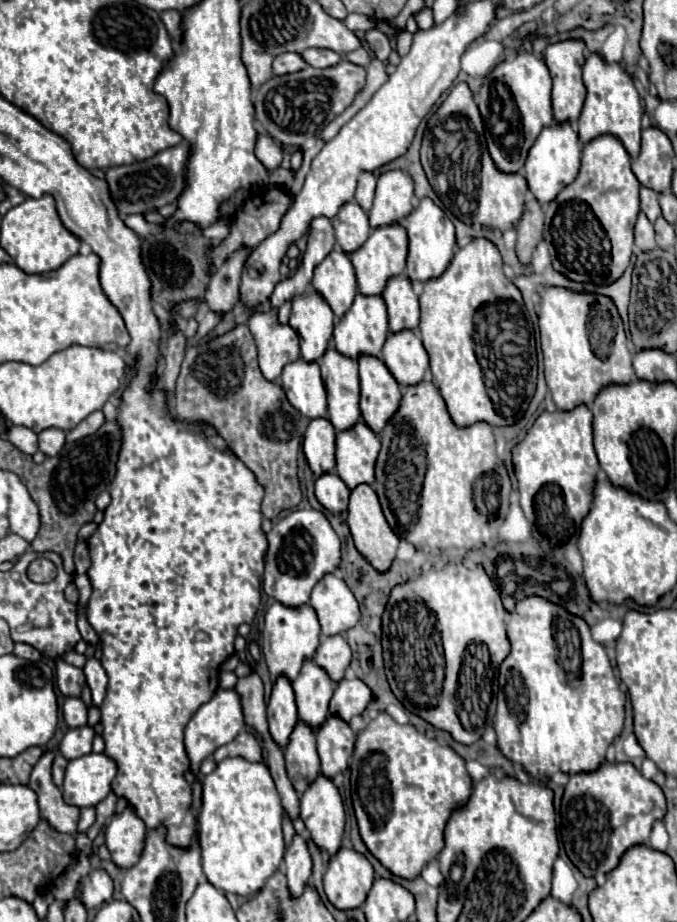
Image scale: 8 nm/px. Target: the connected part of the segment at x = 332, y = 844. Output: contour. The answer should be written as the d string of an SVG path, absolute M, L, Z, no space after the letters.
M320 774L302 794L300 810L300 818L306 824L312 842L328 856L334 856L334 852L342 846L346 814L340 792L332 780Z

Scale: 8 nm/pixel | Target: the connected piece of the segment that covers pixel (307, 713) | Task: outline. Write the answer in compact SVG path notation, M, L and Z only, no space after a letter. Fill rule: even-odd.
M308 660L304 662L304 668L292 686L296 694L298 720L308 724L312 732L318 732L318 728L326 722L326 716L330 714L328 704L330 696L334 694L334 682L322 668Z

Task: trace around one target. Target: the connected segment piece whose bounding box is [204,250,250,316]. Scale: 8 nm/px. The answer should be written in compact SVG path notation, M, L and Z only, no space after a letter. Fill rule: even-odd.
M250 250L234 252L212 276L206 296L204 296L204 300L212 312L218 312L220 316L224 316L238 302L240 272L242 272L242 266L244 266L244 260L248 258L248 254L250 254Z

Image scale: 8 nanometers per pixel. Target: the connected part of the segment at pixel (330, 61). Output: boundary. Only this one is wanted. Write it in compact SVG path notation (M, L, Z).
M310 48L310 50L302 52L302 58L314 68L328 68L342 60L340 54L336 54L334 50L324 50L324 48Z

